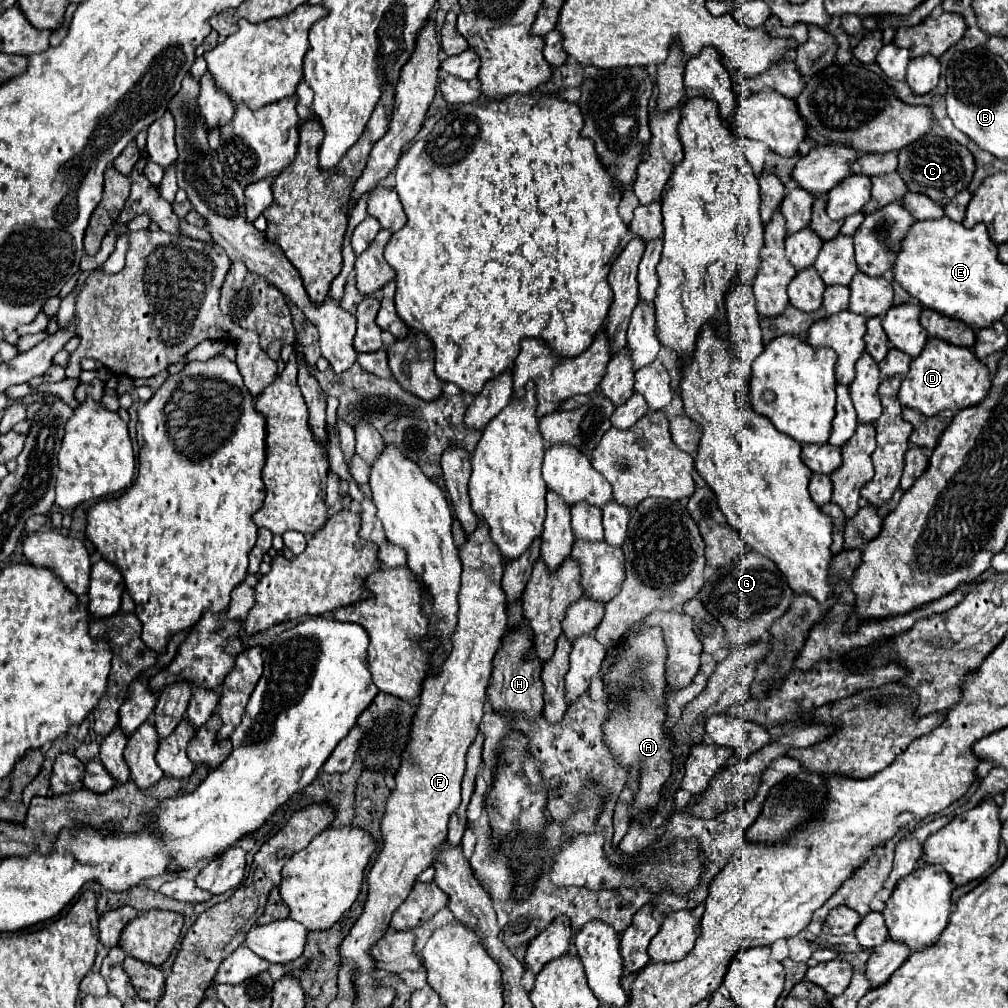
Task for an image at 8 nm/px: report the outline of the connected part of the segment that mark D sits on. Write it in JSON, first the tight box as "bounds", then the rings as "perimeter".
{"bounds":[898,338,990,416],"perimeter":[[[930,338],[918,358],[912,360],[910,372],[902,380],[898,400],[902,406],[914,408],[926,416],[940,410],[964,410],[986,398],[990,392],[990,370],[980,362],[970,348],[958,348],[946,340]]]}

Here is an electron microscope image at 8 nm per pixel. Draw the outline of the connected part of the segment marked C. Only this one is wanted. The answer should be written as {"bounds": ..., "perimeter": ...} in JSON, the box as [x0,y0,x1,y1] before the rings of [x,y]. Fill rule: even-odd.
{"bounds":[898,134,974,222],"perimeter":[[[926,134],[920,140],[916,140],[914,144],[898,150],[898,174],[904,178],[910,192],[926,194],[936,204],[942,204],[942,206],[948,204],[946,216],[952,218],[954,222],[964,220],[966,206],[972,198],[972,194],[964,188],[968,188],[972,174],[974,174],[974,158],[966,146],[962,146],[958,142],[950,142],[946,138],[940,138],[936,134]]]}

